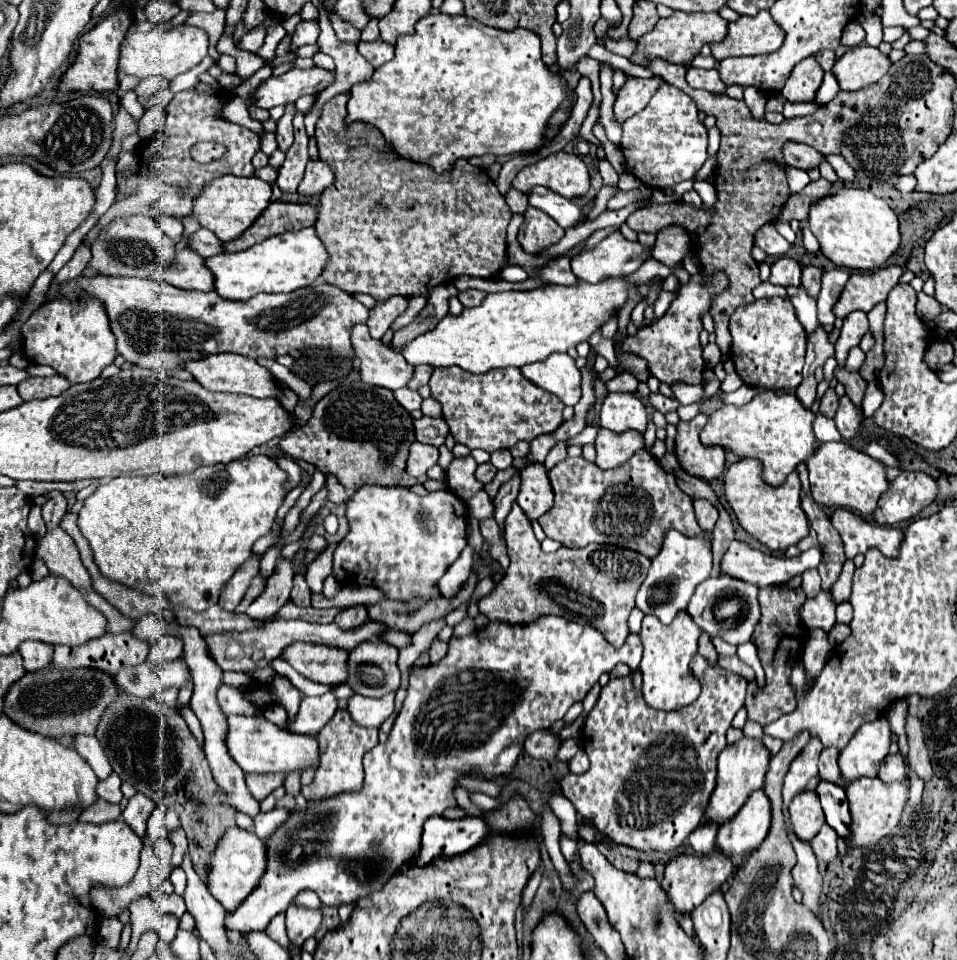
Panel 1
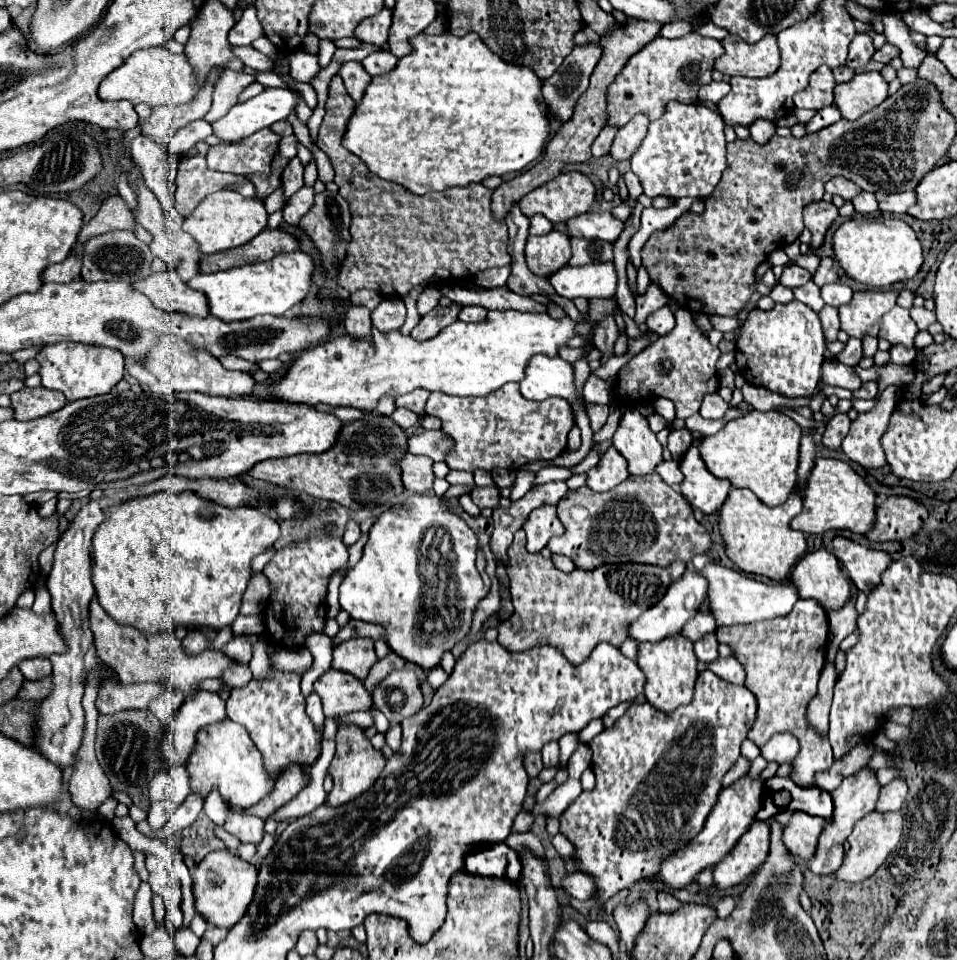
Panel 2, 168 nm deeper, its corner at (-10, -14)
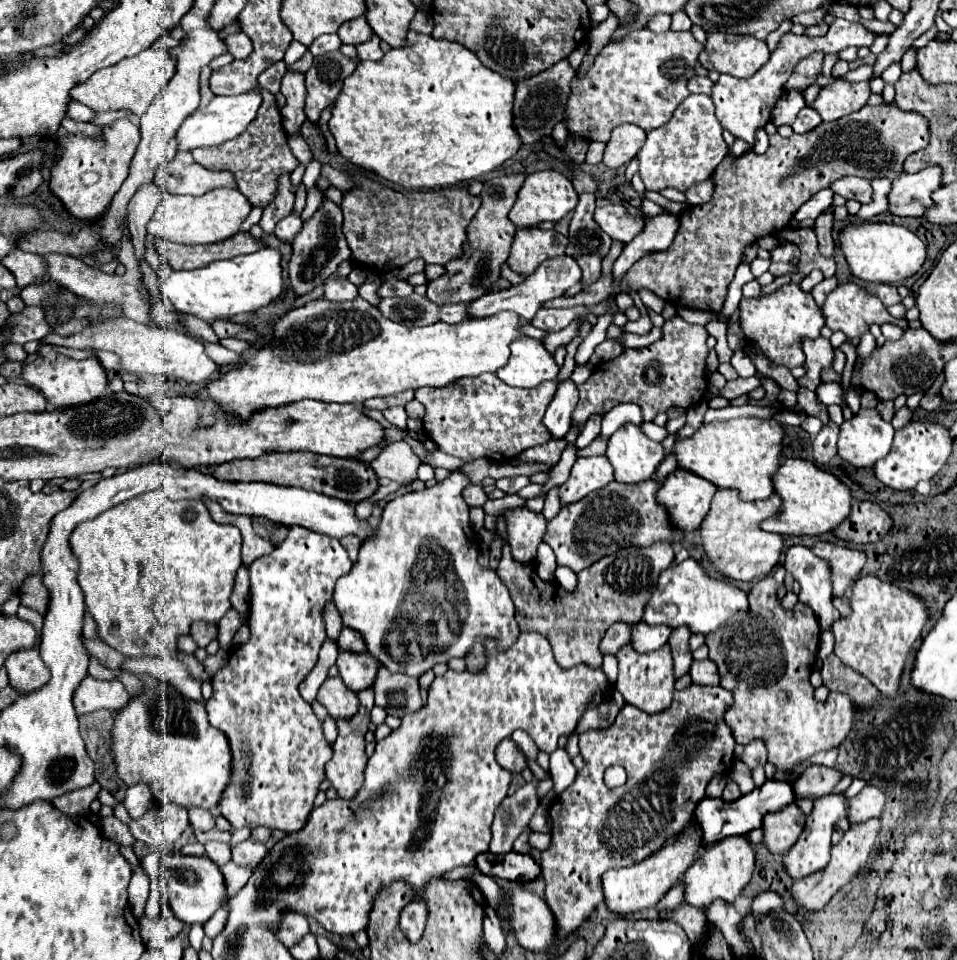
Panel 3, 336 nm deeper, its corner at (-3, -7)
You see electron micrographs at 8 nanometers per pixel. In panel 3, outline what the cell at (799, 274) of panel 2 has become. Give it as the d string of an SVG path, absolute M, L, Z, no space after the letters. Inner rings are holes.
M792 242L778 244L778 246L770 252L770 260L772 260L772 262L790 262L790 260L794 260L794 250L796 250L796 244L792 244Z

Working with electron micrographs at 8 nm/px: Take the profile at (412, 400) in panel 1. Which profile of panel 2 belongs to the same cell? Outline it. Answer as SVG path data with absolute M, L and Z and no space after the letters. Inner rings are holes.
M405 407L395 409L391 417L393 417L393 421L395 421L397 425L401 425L403 429L411 429L411 427L415 425L415 421L417 421L417 415L415 415L413 411L407 411Z

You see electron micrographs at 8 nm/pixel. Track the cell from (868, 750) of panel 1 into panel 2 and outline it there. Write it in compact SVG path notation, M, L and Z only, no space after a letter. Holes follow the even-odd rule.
M861 767L857 771L857 775L849 775L847 779L843 779L843 783L831 793L833 797L833 803L835 803L835 811L833 811L833 821L829 821L819 837L819 847L817 847L817 853L813 855L813 859L809 861L809 869L813 873L819 873L819 875L831 875L835 873L841 863L843 863L843 843L845 839L849 837L853 825L857 819L861 819L863 815L867 815L869 811L875 809L875 803L879 799L879 791L881 791L881 785L877 781L877 773L869 767Z

